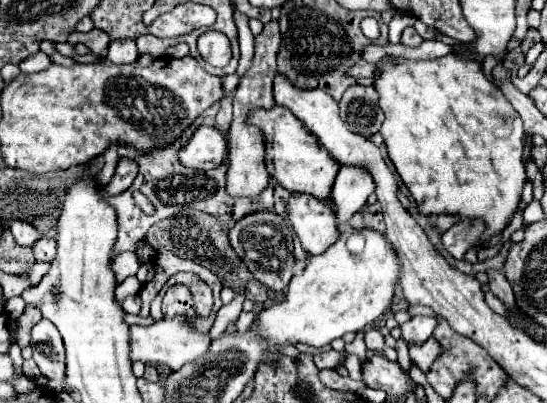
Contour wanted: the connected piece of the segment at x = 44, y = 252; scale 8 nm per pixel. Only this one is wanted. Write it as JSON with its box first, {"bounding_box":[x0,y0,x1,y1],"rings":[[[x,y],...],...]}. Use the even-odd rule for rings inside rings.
{"bounding_box":[33,237,57,261],"rings":[[[41,237],[37,247],[33,247],[35,259],[41,261],[51,261],[57,255],[57,239],[55,237]]]}

